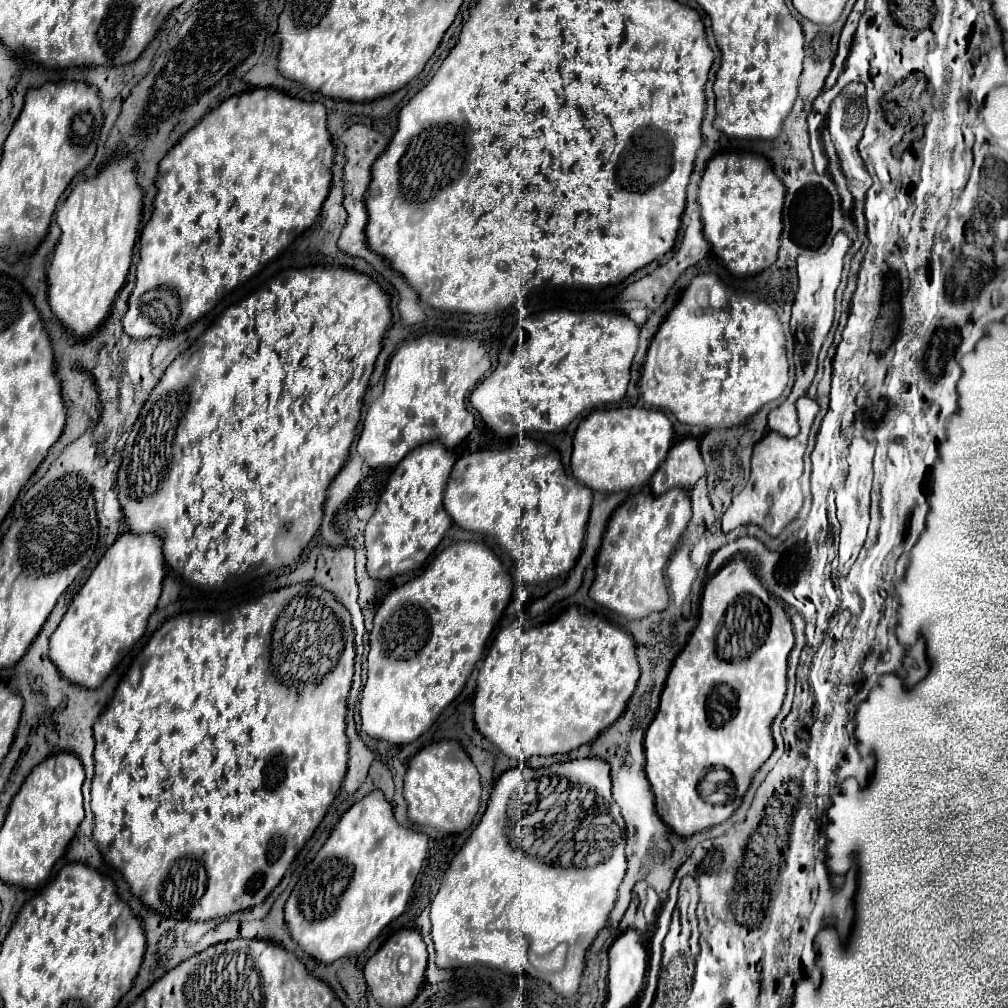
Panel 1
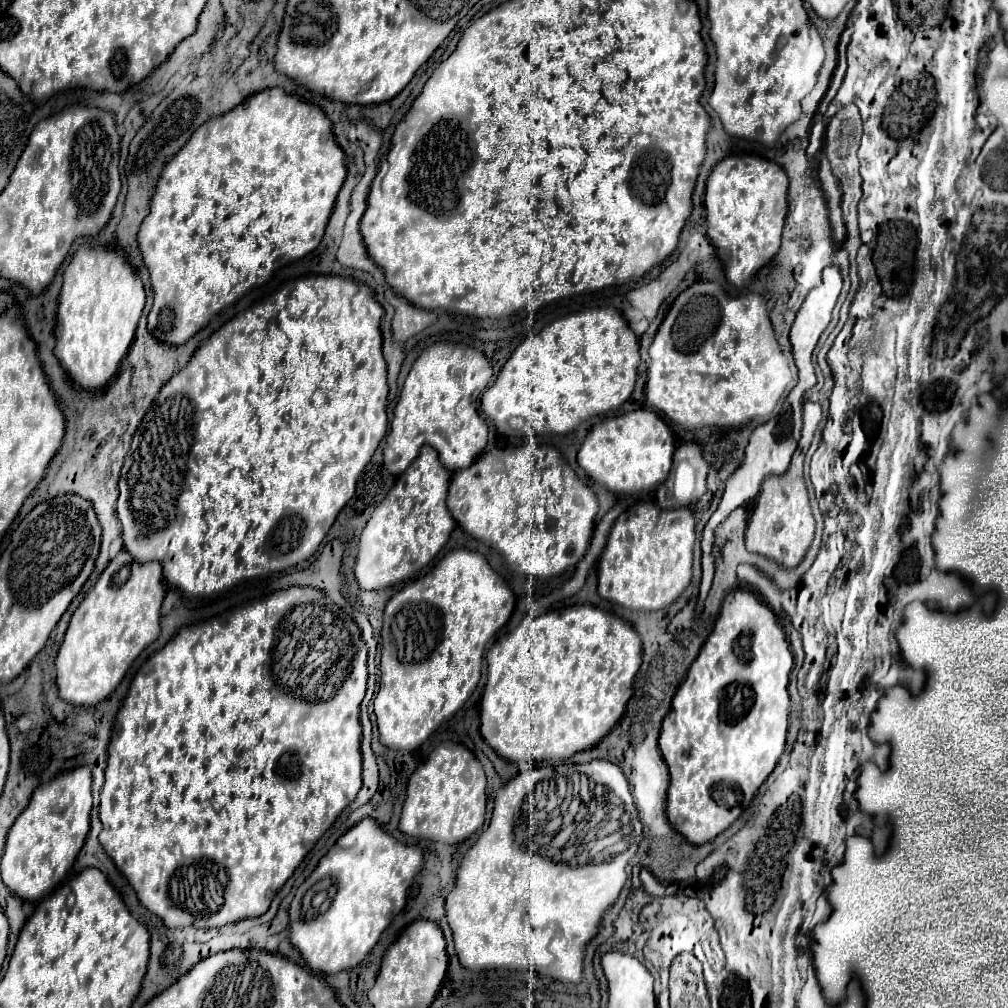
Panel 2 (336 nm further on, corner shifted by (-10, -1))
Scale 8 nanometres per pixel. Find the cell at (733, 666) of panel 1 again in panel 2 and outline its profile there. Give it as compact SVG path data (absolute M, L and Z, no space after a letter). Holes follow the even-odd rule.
M745 588L729 592L713 632L671 702L659 736L659 748L671 774L665 812L671 826L691 844L711 842L727 830L751 804L759 786L781 758L789 726L787 682L791 668L793 656L775 612Z

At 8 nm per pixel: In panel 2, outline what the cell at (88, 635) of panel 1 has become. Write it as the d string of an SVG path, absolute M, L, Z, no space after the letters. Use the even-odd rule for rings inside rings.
M121 550L103 570L95 586L75 610L65 640L55 658L59 698L73 706L95 706L115 692L133 660L159 636L159 616L165 598L165 580L159 562L139 564ZM129 566L127 582L117 588L117 572Z

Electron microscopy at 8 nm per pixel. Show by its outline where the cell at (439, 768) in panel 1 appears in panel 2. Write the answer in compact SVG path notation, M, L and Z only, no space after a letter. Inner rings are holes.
M441 744L409 778L399 830L407 836L443 844L459 844L485 822L485 772L481 762L461 744Z

